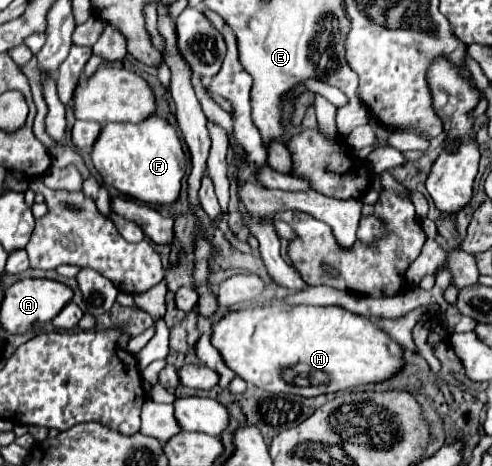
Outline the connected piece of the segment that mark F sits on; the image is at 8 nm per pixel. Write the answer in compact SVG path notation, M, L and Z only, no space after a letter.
M158 114L140 124L104 126L92 148L92 162L106 186L144 204L166 206L176 202L186 174L186 156L176 128Z

